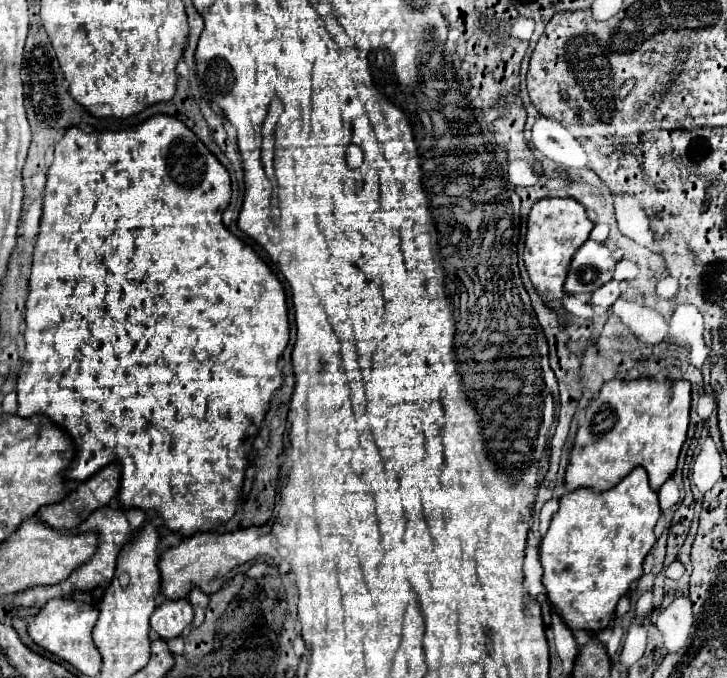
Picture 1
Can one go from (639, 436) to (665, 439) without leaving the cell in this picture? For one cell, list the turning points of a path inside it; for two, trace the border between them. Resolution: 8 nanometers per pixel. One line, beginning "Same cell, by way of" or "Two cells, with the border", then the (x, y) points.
Same cell, by way of (660, 432)

